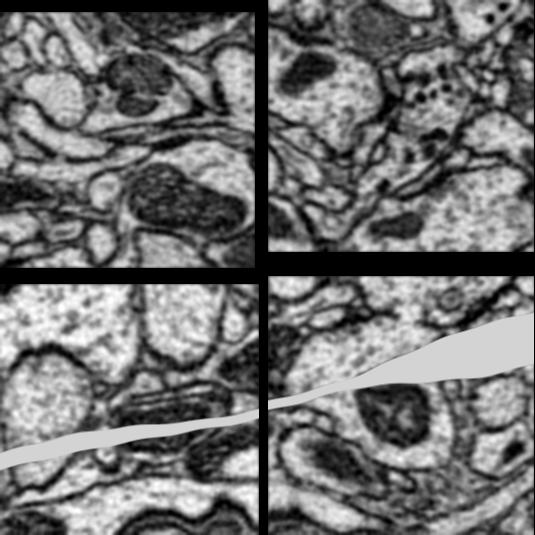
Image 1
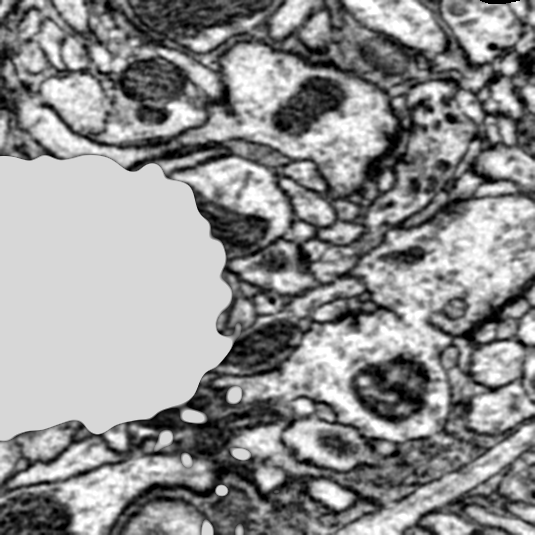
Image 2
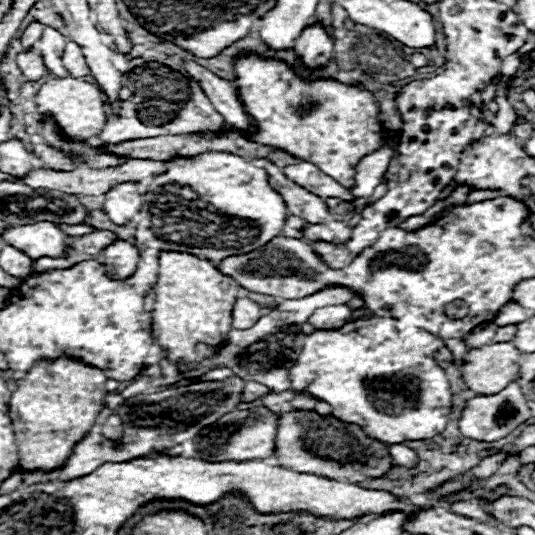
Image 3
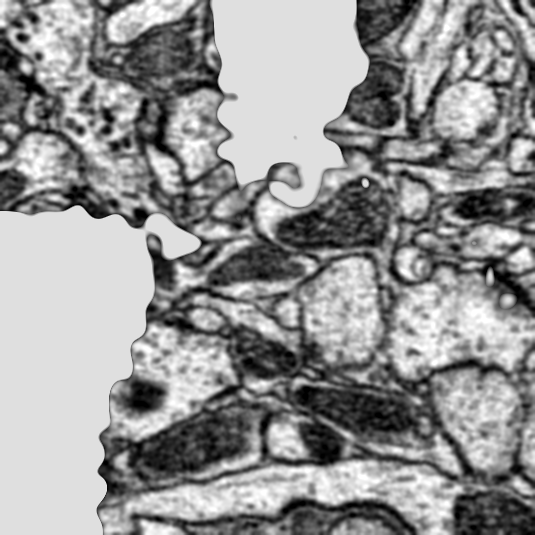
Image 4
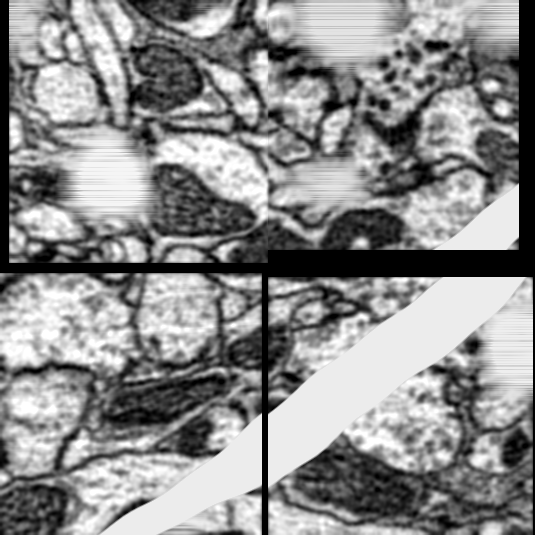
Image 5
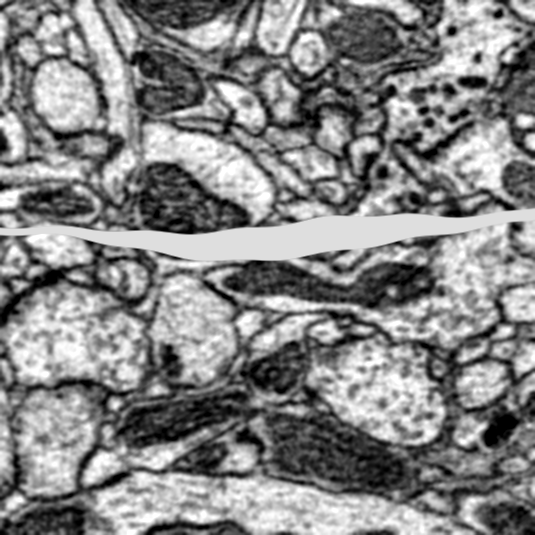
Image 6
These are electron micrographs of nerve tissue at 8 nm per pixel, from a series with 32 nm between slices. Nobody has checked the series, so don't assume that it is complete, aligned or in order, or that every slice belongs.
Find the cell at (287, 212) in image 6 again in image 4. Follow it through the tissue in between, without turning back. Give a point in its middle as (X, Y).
(204, 231)

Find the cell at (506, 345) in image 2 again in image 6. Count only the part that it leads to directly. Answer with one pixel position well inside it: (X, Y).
(481, 384)

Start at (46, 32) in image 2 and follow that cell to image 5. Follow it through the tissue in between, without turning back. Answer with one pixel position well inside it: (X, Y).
(49, 35)

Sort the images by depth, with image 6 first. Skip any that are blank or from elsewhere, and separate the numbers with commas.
6, 5, 4, 3, 1, 2

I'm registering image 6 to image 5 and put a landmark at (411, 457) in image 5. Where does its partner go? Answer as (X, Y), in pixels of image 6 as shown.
(396, 431)

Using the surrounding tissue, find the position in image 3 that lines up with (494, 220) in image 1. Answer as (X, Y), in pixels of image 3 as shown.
(499, 252)

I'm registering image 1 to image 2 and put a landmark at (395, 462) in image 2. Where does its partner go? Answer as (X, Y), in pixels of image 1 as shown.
(398, 490)

